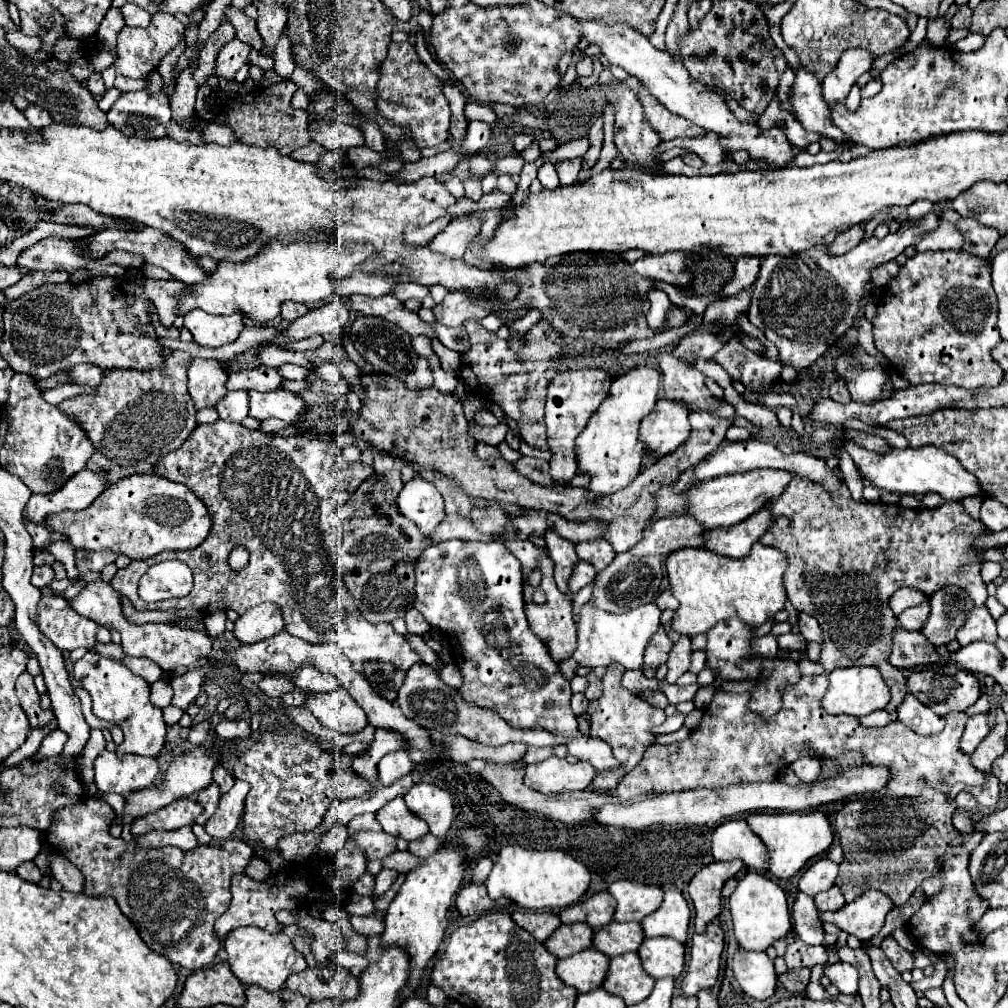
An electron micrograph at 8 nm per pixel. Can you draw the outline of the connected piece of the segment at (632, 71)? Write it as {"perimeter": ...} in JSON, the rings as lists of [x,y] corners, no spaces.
{"perimeter":[[[580,21],[580,27],[582,27],[582,37],[586,37],[590,41],[590,45],[598,45],[602,55],[606,55],[606,59],[610,61],[610,65],[618,65],[628,75],[636,77],[650,91],[650,95],[660,105],[664,105],[668,111],[696,123],[704,131],[716,133],[720,137],[720,145],[724,147],[726,153],[746,151],[750,155],[750,159],[764,161],[764,167],[768,167],[768,169],[786,167],[794,159],[792,145],[786,139],[782,129],[772,127],[772,129],[766,129],[766,135],[764,135],[764,131],[758,127],[758,123],[754,119],[738,121],[736,115],[728,109],[726,101],[712,87],[704,85],[702,81],[692,79],[680,59],[676,59],[674,55],[668,55],[668,51],[654,49],[652,43],[648,39],[644,39],[644,35],[636,35],[636,31],[632,31],[630,27],[620,27],[620,25],[608,27],[604,23]]]}

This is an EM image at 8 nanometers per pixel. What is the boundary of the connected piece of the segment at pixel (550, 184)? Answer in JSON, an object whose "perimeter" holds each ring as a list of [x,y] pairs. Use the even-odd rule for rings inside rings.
{"perimeter":[[[550,161],[544,163],[544,165],[538,169],[538,179],[540,179],[540,183],[542,183],[546,189],[556,189],[556,187],[560,187],[556,167],[554,167],[554,163],[550,163]]]}

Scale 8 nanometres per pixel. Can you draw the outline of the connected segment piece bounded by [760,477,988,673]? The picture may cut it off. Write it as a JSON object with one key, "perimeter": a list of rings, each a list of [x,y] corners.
{"perimeter":[[[796,477],[788,485],[788,491],[784,491],[776,503],[770,503],[768,509],[774,511],[776,523],[762,535],[760,543],[788,555],[788,569],[784,573],[788,599],[796,611],[808,613],[820,623],[824,631],[820,663],[828,673],[836,667],[878,665],[890,659],[892,637],[898,627],[898,619],[890,609],[890,597],[900,587],[916,587],[934,593],[944,585],[962,585],[976,607],[982,607],[988,599],[986,583],[980,577],[982,561],[976,551],[968,551],[968,543],[984,533],[986,527],[972,519],[956,501],[946,501],[936,509],[906,509],[902,505],[854,501],[846,483],[842,483],[840,491],[834,495],[808,477]]]}

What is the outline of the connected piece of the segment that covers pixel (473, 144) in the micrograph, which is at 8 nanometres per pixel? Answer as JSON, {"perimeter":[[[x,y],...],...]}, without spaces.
{"perimeter":[[[470,121],[468,135],[464,139],[464,147],[472,153],[478,153],[484,149],[488,139],[490,139],[490,125],[482,123],[482,121]]]}

